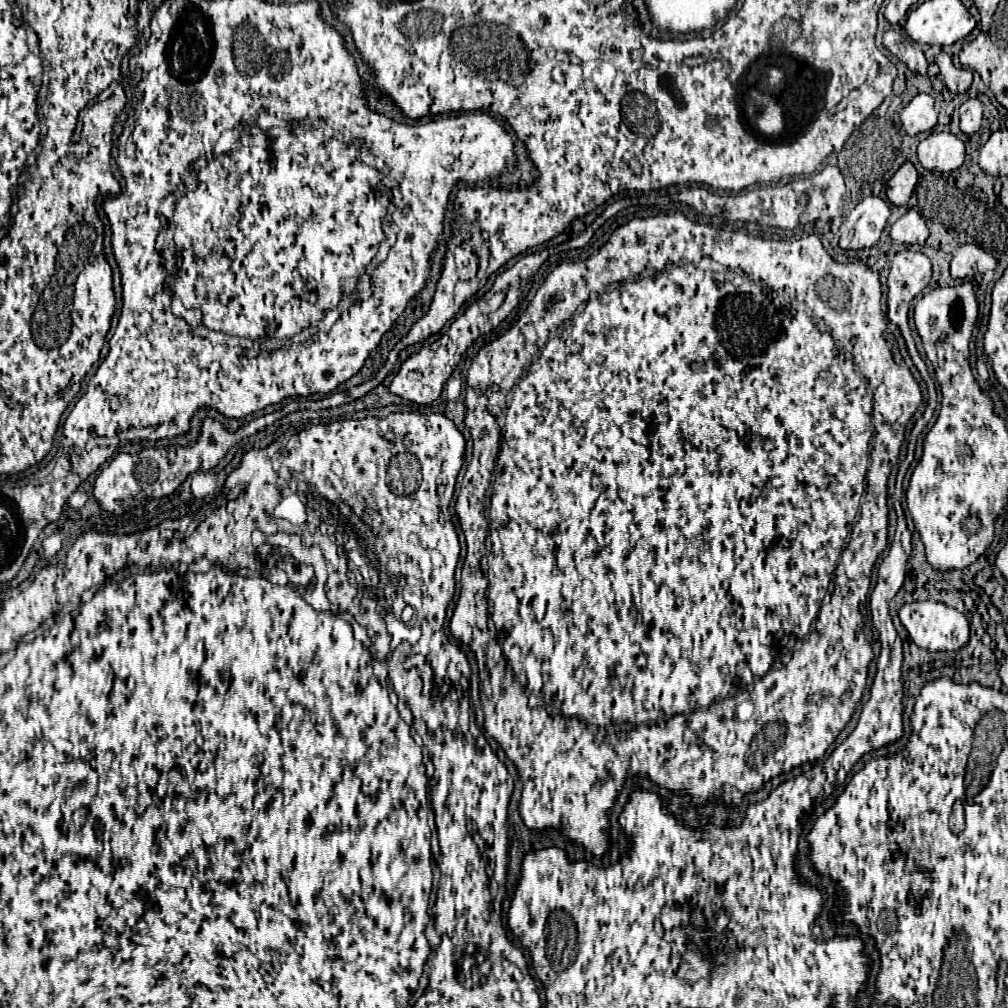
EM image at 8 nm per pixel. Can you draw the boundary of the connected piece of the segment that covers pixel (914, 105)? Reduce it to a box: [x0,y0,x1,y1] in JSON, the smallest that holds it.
[900,93,938,135]

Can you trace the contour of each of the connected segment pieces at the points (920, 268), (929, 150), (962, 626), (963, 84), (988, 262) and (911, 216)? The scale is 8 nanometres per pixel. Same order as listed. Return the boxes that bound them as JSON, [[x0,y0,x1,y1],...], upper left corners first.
[[888,249,936,399],[918,133,964,171],[898,601,970,651],[936,53,972,93],[950,245,996,279],[890,209,928,245]]

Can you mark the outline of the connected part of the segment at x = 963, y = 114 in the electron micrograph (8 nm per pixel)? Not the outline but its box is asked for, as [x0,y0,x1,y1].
[960,99,982,135]

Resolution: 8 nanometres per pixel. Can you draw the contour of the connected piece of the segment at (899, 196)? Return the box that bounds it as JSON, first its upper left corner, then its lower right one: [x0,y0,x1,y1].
[886,163,918,207]

